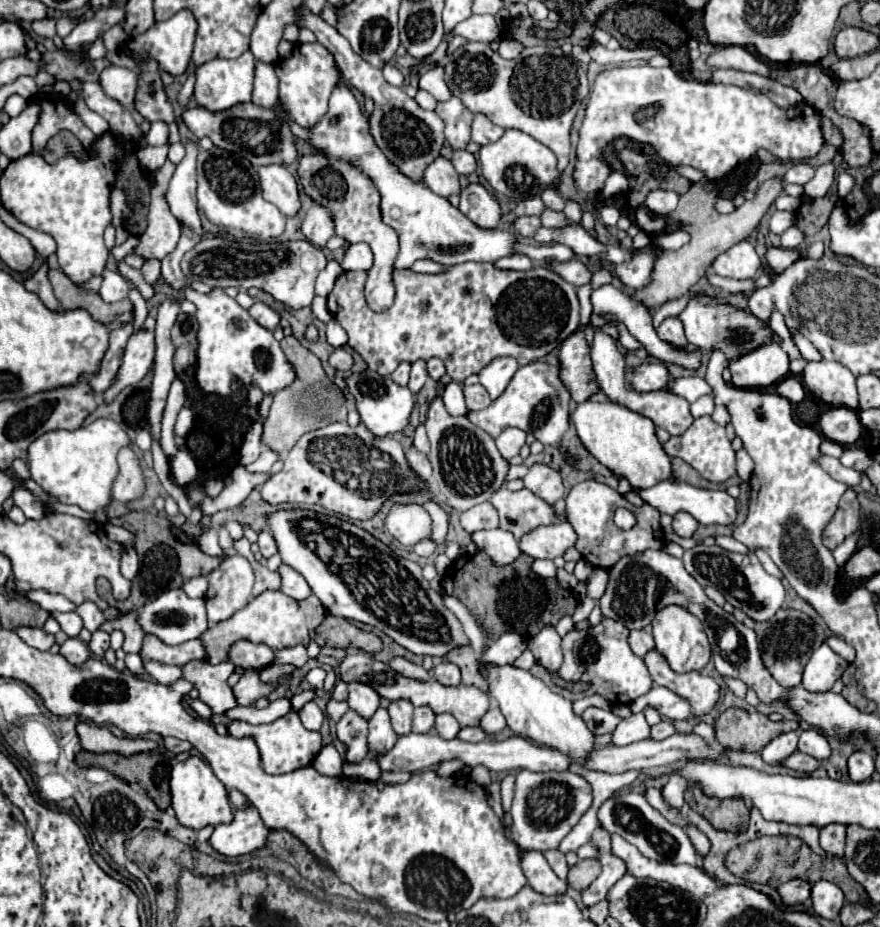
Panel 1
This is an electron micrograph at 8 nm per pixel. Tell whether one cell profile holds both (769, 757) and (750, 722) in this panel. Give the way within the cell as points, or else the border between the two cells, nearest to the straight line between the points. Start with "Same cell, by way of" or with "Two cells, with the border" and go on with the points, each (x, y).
Two cells, with the border (759, 752), (766, 745), (768, 745), (768, 743), (770, 743), (772, 739), (775, 739), (778, 735), (781, 735), (782, 733), (788, 731), (799, 730)

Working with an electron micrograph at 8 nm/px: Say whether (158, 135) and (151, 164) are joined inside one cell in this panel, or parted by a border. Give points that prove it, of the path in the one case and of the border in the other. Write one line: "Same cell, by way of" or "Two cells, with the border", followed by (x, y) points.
Two cells, with the border (136, 148), (140, 148), (142, 145), (145, 145), (149, 148), (154, 148), (157, 146), (164, 146), (168, 144)

